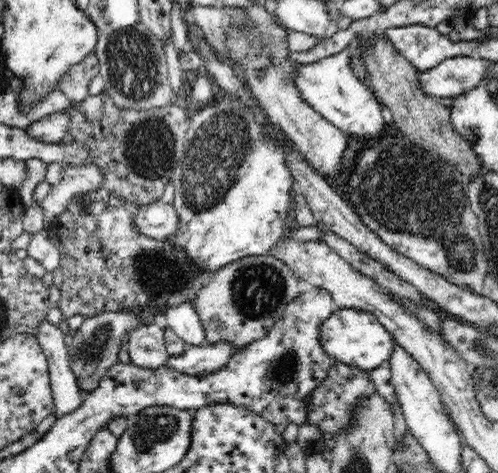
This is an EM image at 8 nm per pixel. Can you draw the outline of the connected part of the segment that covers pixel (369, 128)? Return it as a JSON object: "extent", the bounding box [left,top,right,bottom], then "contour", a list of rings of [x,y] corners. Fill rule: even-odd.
{"extent":[291,50,384,139],"contour":[[[348,50],[310,64],[296,64],[291,74],[291,83],[296,87],[299,97],[312,110],[344,134],[353,134],[362,139],[380,136],[384,128],[384,117],[381,115],[384,108],[379,105],[372,91],[352,73]]]}

